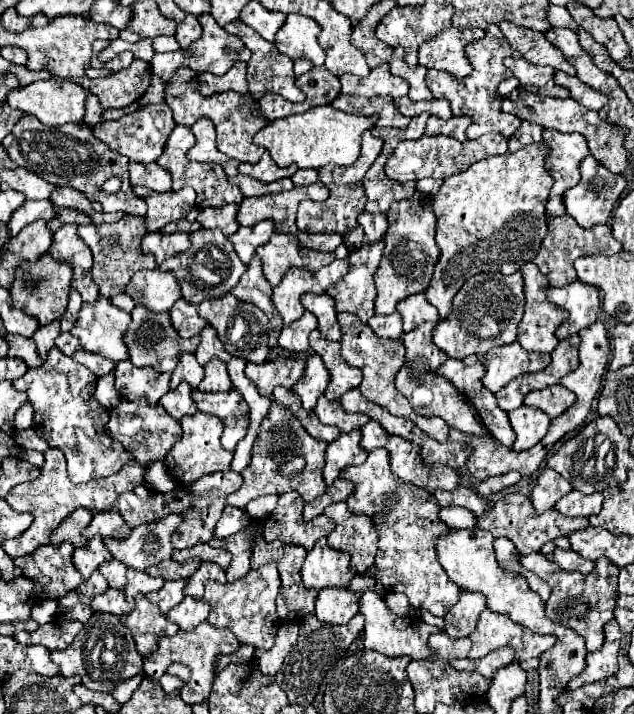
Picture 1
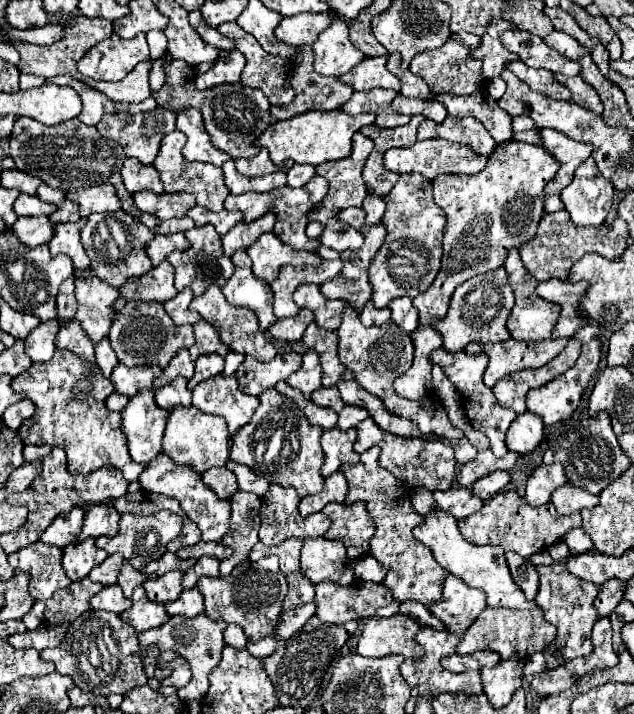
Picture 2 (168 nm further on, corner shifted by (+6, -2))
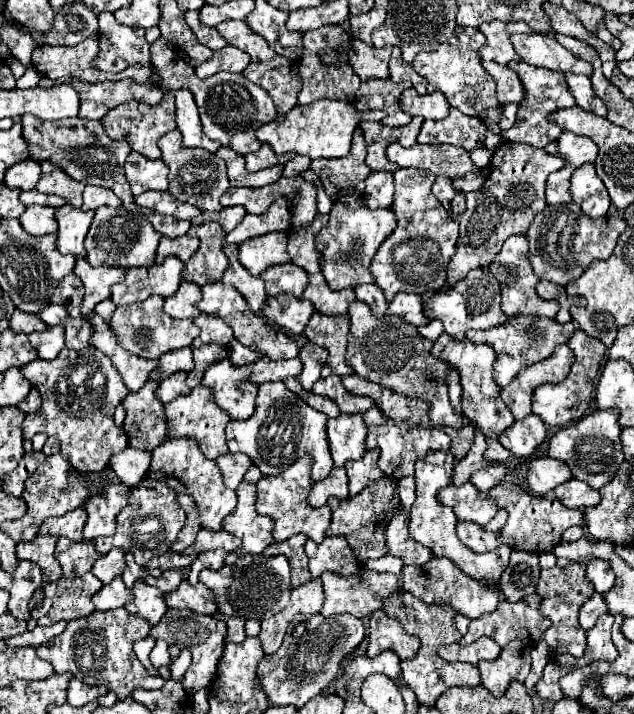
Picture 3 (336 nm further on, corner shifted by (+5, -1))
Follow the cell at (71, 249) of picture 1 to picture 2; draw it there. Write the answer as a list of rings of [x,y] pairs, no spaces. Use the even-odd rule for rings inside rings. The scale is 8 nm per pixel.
[[[80,218],[78,222],[72,222],[72,224],[68,222],[68,224],[54,226],[54,236],[48,244],[52,256],[58,256],[58,254],[70,256],[76,270],[86,270],[90,266],[90,258],[86,256],[82,242],[80,242],[80,230],[84,224],[86,220]]]

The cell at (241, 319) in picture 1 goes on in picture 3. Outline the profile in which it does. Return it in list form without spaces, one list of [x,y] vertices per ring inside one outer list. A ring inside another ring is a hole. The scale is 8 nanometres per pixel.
[[[221,281],[215,283],[207,283],[201,287],[203,291],[203,299],[199,301],[197,309],[201,313],[209,313],[209,315],[217,315],[221,317],[225,323],[231,325],[235,339],[239,339],[243,345],[257,345],[261,355],[267,355],[271,359],[293,359],[299,353],[299,345],[293,337],[289,337],[287,333],[283,333],[281,329],[275,329],[271,323],[267,323],[263,317],[251,313],[251,309],[247,307],[247,301],[239,295],[239,291],[235,291],[235,287],[225,285]]]

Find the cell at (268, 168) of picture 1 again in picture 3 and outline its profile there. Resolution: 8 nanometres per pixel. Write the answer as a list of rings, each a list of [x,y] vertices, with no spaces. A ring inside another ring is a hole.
[[[263,143],[259,151],[245,155],[247,171],[259,171],[259,169],[265,169],[265,167],[273,167],[277,163],[287,163],[289,159],[293,159],[295,156],[294,152],[289,152],[279,157],[279,155],[275,155],[275,151],[271,151],[271,145]]]

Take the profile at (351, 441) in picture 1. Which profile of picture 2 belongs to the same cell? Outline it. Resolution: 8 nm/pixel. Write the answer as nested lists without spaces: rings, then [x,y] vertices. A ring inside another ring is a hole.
[[[334,428],[322,434],[322,450],[324,450],[324,464],[320,468],[322,478],[328,478],[342,464],[358,464],[360,456],[352,448],[354,442],[356,442],[356,428],[350,428],[346,432]]]

